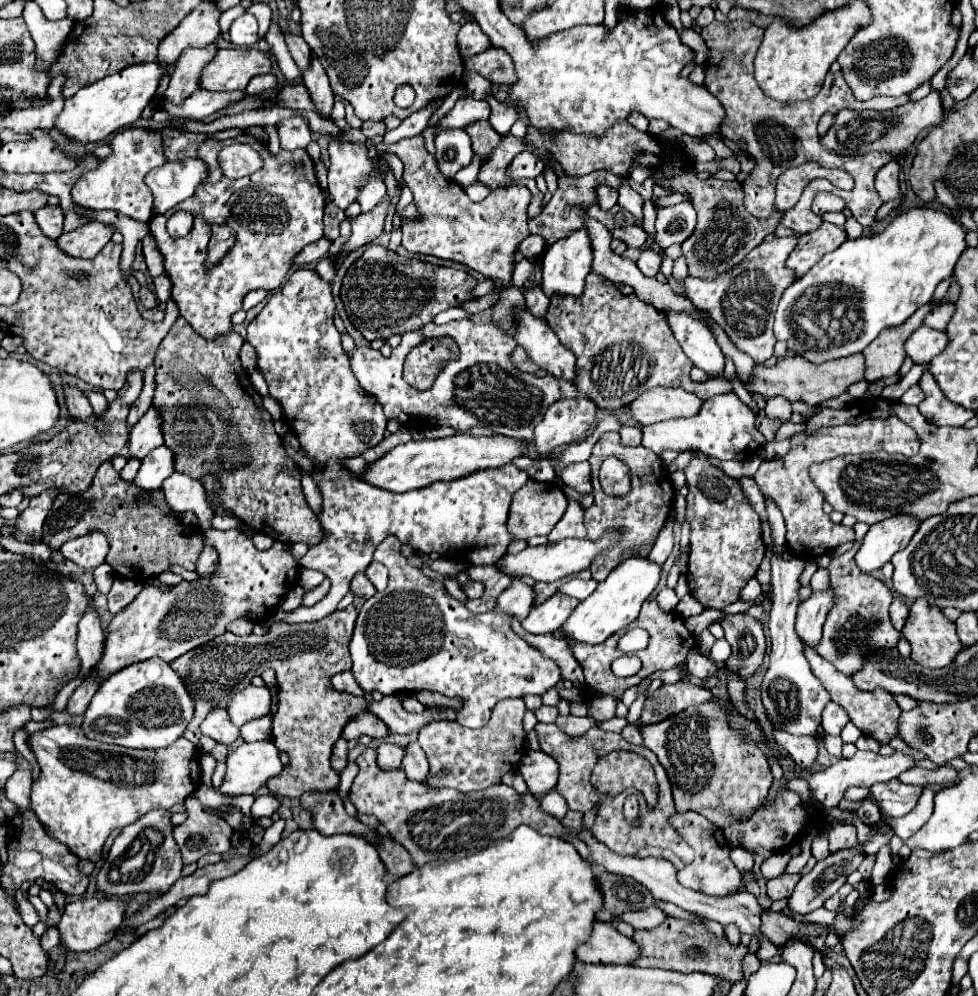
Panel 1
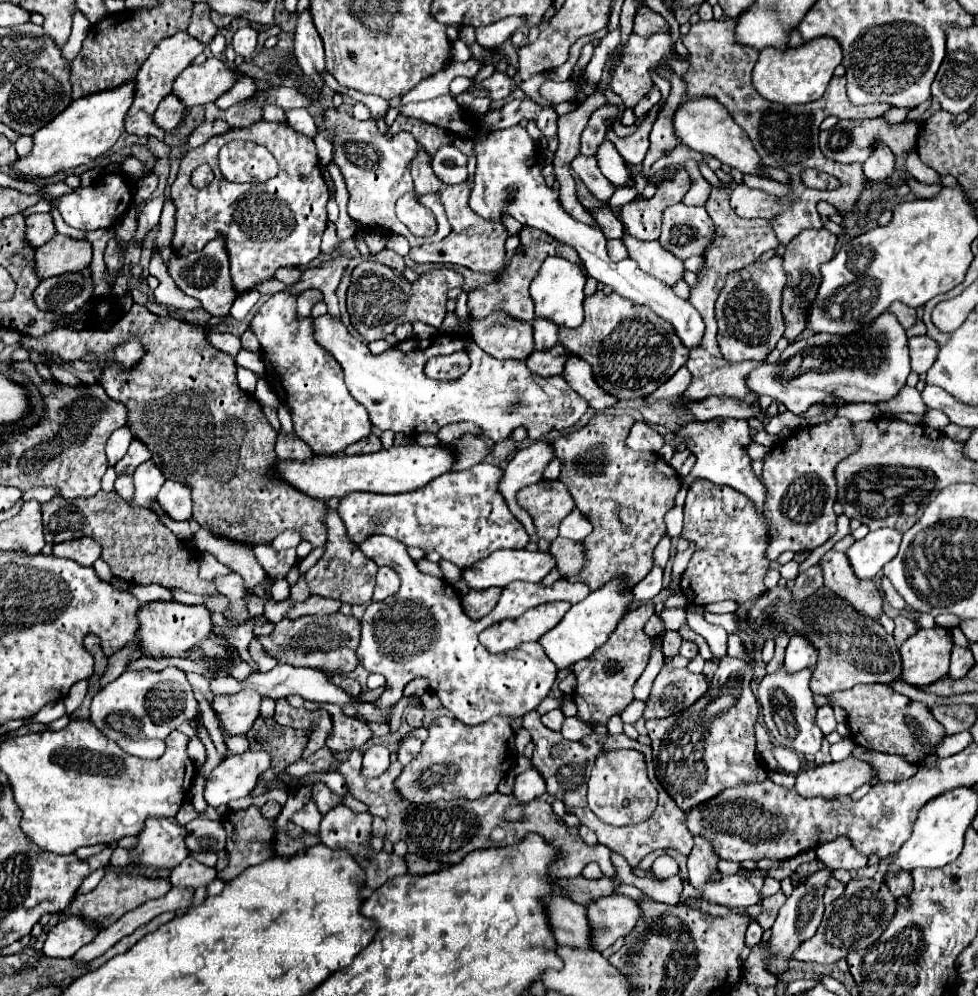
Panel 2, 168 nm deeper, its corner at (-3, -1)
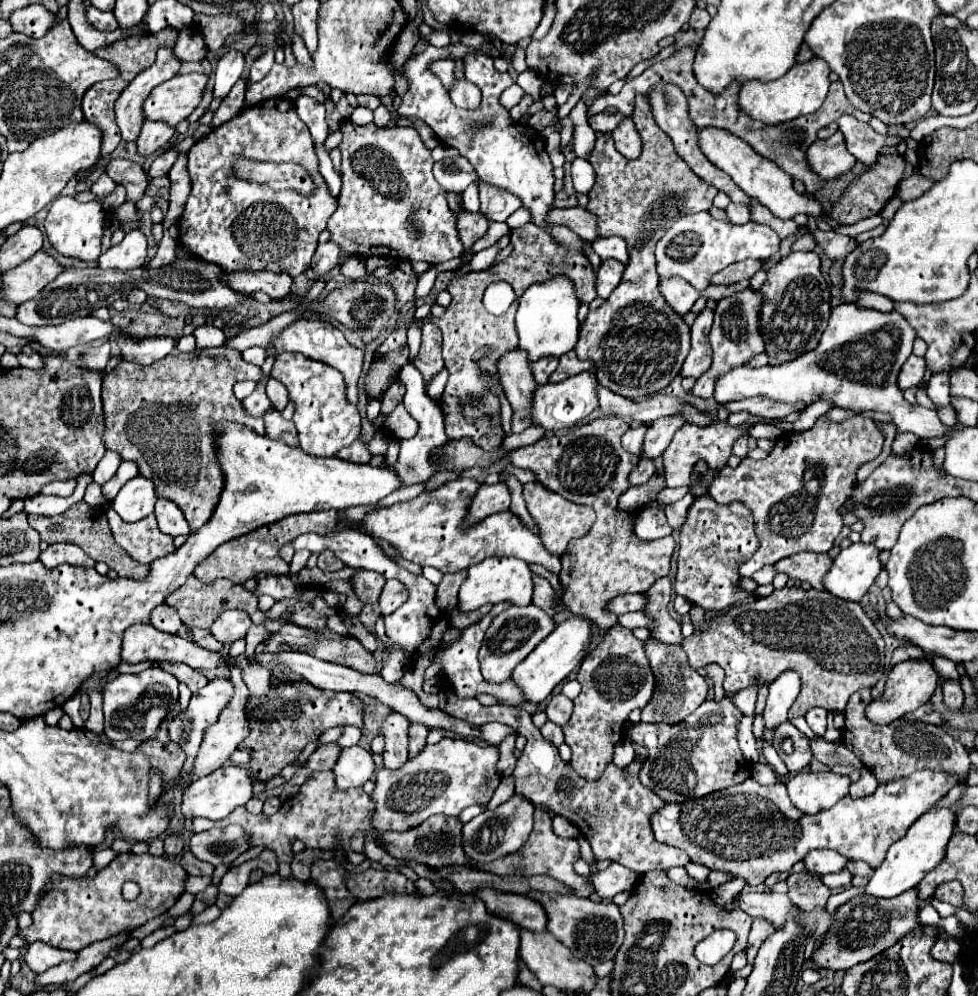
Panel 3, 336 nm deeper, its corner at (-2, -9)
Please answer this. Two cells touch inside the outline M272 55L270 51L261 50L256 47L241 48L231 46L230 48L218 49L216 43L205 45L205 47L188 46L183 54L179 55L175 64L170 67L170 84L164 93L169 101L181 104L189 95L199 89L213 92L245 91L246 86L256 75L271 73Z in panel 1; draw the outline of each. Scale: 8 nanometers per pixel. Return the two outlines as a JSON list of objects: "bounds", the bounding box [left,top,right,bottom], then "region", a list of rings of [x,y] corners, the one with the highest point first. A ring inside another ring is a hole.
[{"bounds":[164,43,219,104],"region":[[[212,43],[205,47],[188,46],[183,54],[179,55],[175,64],[170,67],[170,84],[164,93],[164,97],[169,101],[181,104],[194,91],[201,89],[201,72],[205,65],[212,61],[216,52],[219,51],[218,45]]]},{"bounds":[200,47,272,92],"region":[[[256,47],[220,49],[202,70],[200,87],[213,92],[245,91],[256,75],[271,73],[272,59],[270,51]]]}]

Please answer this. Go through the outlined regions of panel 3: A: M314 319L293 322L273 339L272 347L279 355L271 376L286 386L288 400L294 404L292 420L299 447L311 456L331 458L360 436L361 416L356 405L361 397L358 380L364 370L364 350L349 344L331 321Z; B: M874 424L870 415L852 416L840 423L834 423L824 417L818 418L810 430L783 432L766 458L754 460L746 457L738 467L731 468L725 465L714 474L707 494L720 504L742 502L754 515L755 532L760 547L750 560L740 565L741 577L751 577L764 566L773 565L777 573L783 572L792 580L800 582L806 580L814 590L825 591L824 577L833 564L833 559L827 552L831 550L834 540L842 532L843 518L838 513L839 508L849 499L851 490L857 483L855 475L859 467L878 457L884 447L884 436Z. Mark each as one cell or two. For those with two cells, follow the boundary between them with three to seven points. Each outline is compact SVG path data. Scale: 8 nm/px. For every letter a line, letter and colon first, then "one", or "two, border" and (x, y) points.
A: two, border (279, 353), (286, 350), (298, 351), (334, 367), (343, 378), (346, 399), (355, 405)
B: two, border (826, 553), (800, 552), (783, 557), (773, 565)

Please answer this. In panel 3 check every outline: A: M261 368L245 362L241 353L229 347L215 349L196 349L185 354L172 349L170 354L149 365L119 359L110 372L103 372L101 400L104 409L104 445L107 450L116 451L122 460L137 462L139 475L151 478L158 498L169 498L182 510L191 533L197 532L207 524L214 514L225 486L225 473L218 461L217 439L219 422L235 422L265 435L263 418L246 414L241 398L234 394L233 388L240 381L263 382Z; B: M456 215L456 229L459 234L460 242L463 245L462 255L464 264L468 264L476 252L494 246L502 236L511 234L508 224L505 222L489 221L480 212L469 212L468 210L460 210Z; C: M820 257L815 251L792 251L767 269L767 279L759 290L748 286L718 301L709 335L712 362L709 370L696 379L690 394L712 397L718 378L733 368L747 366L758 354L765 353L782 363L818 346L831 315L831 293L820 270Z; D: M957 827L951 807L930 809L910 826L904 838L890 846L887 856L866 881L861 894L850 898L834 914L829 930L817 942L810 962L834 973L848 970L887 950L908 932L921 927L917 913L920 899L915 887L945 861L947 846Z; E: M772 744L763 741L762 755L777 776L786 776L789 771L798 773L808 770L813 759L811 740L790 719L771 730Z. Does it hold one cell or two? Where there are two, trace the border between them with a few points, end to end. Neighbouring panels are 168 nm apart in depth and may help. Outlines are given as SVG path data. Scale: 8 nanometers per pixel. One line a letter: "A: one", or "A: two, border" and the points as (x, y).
A: one
B: two, border (489, 221), (487, 230), (472, 247), (475, 252)
C: two, border (759, 290), (765, 300), (760, 309), (760, 329), (764, 337), (765, 352)
D: two, border (914, 889), (910, 888), (894, 897), (875, 897), (863, 892)
E: two, border (772, 744), (780, 758), (788, 771)

